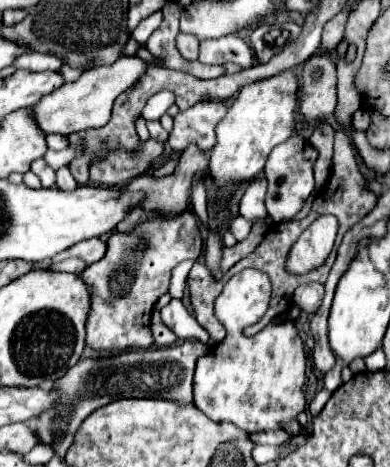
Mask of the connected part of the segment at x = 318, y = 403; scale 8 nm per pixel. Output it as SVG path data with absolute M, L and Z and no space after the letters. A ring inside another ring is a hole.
M322 389L321 391L309 403L308 408L312 416L317 416L331 397L331 393L328 390Z

